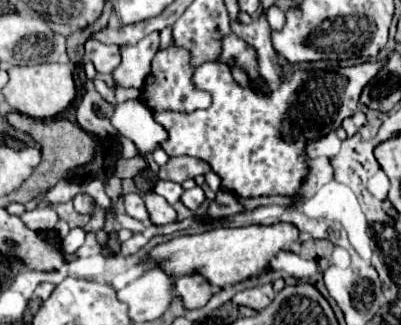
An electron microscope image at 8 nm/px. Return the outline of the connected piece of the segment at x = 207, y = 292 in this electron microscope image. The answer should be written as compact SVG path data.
M200 273L182 275L176 279L176 293L184 299L186 309L198 309L210 301L212 285Z

